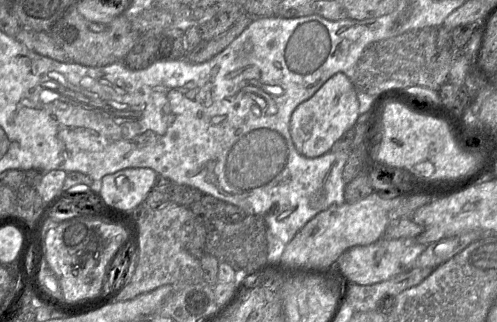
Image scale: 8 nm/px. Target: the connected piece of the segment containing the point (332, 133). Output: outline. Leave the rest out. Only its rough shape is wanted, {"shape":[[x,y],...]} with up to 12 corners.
{"shape":[[329,78],[290,119],[296,150],[330,151],[360,116],[353,82]]}

